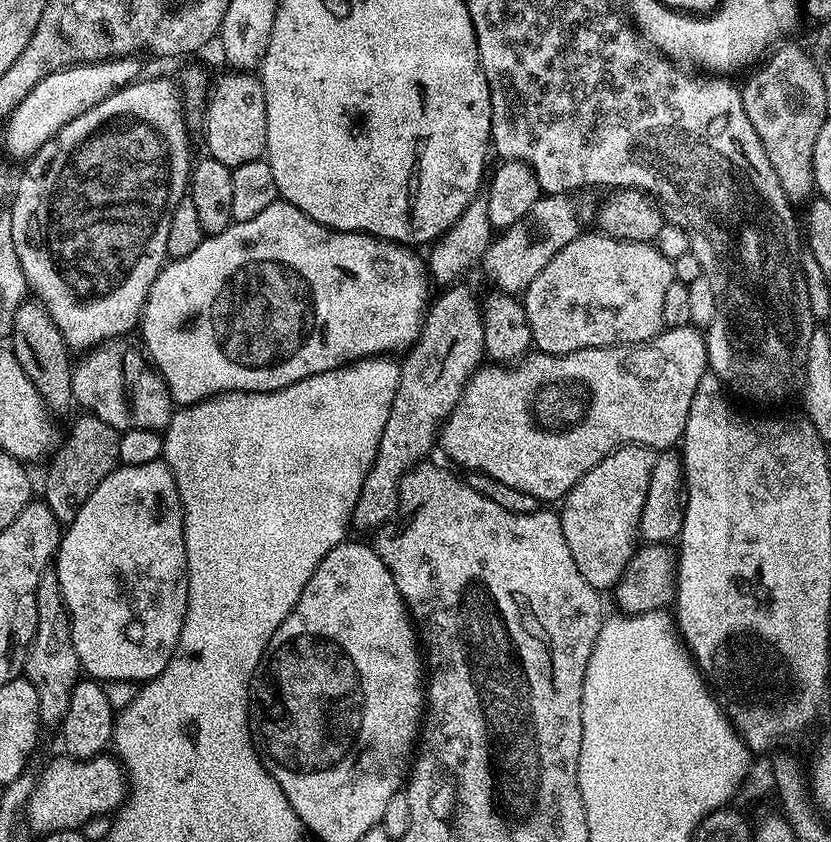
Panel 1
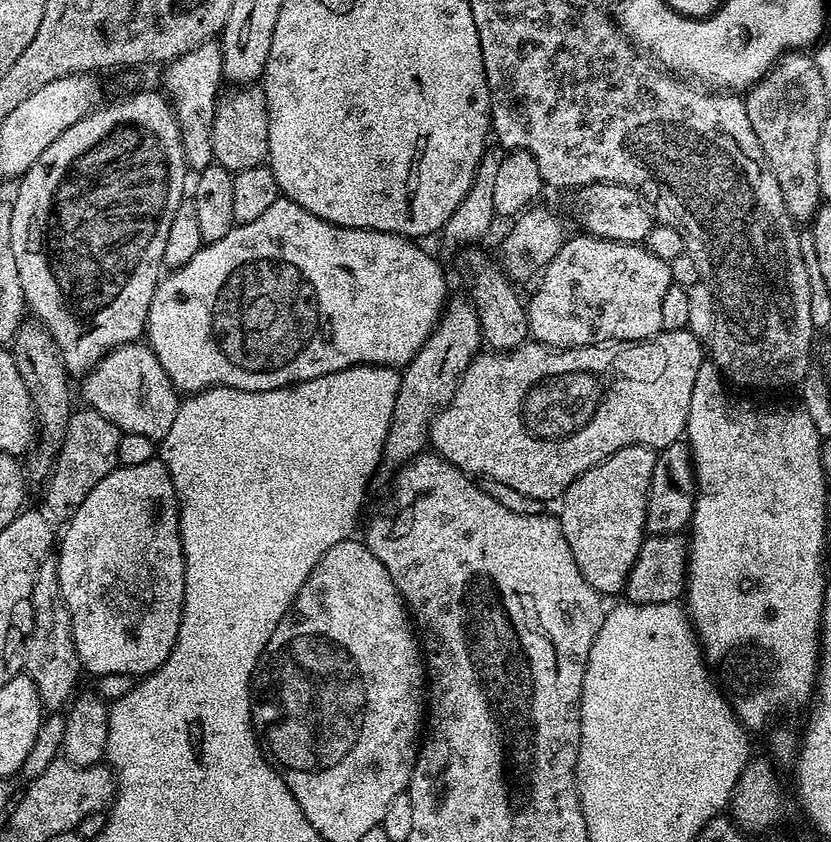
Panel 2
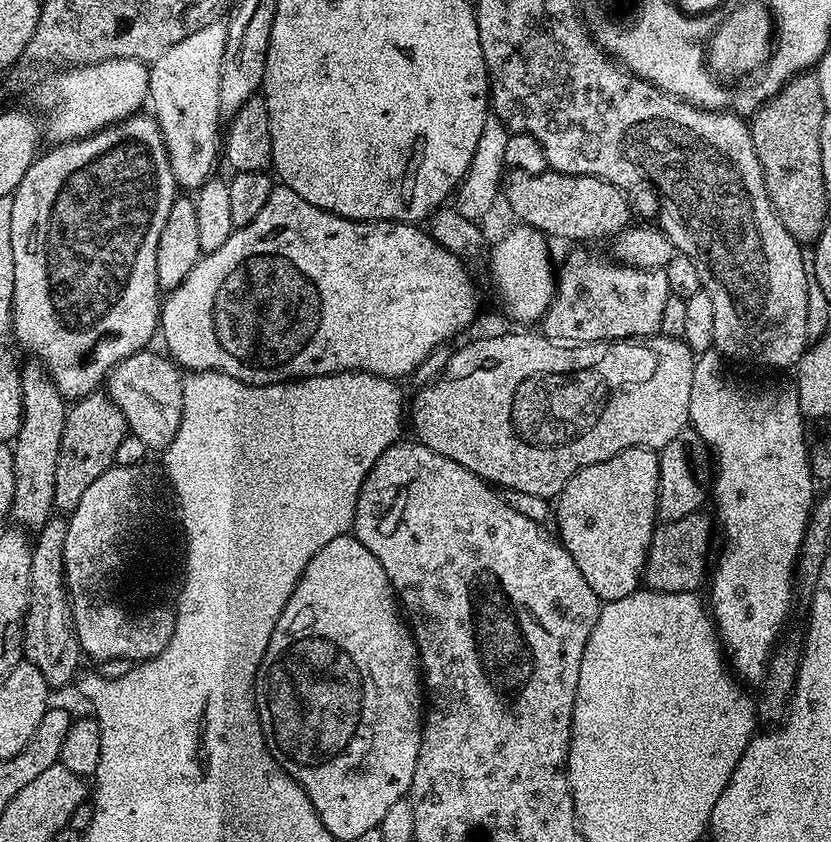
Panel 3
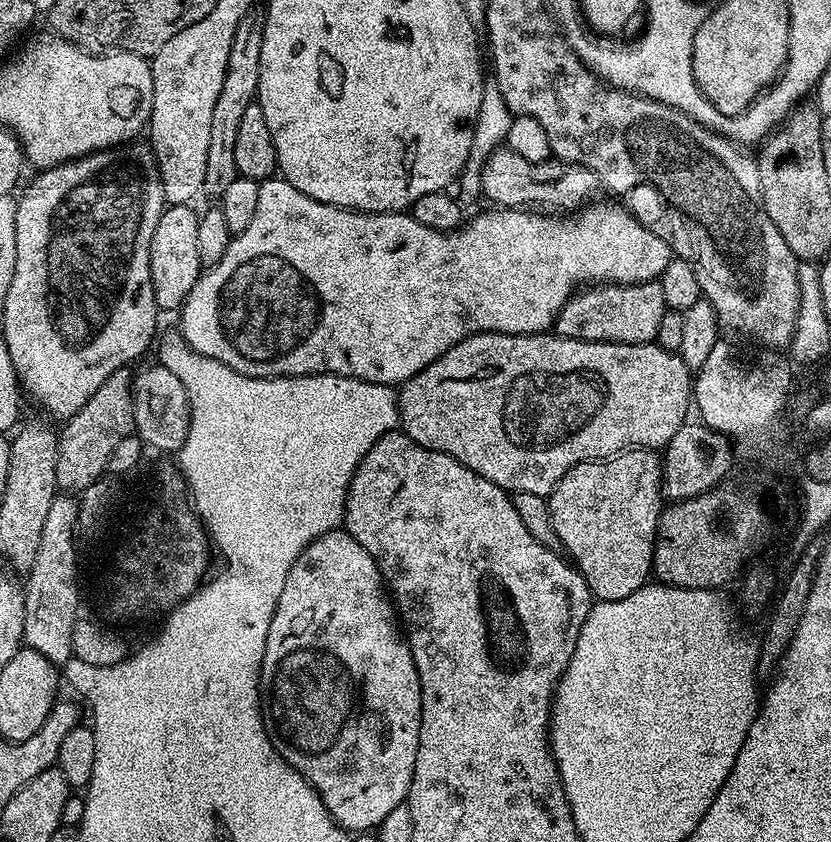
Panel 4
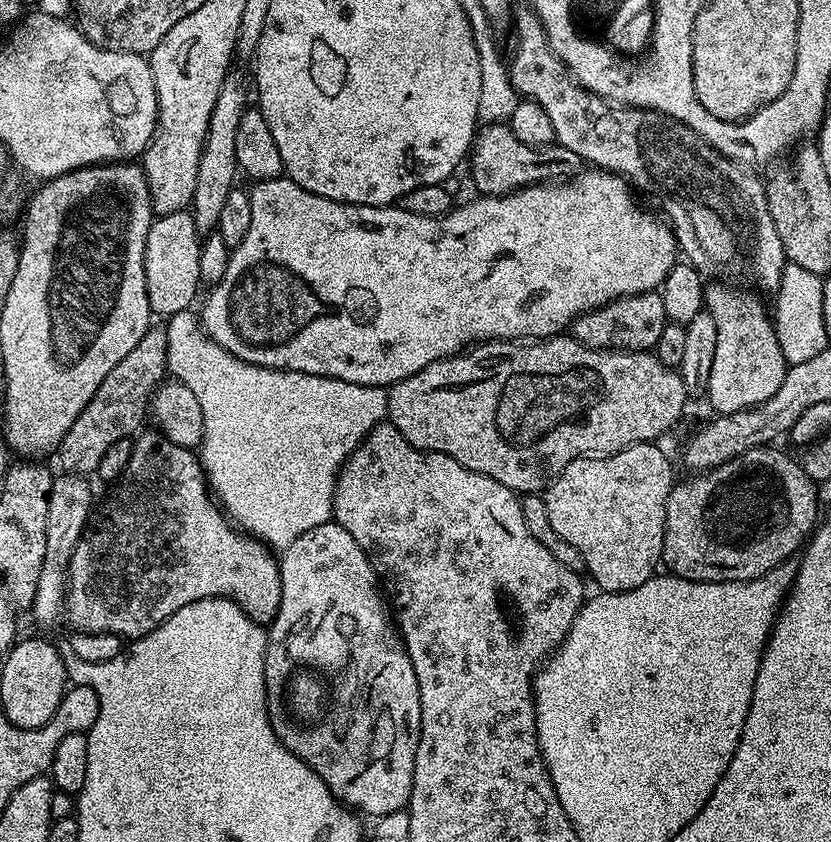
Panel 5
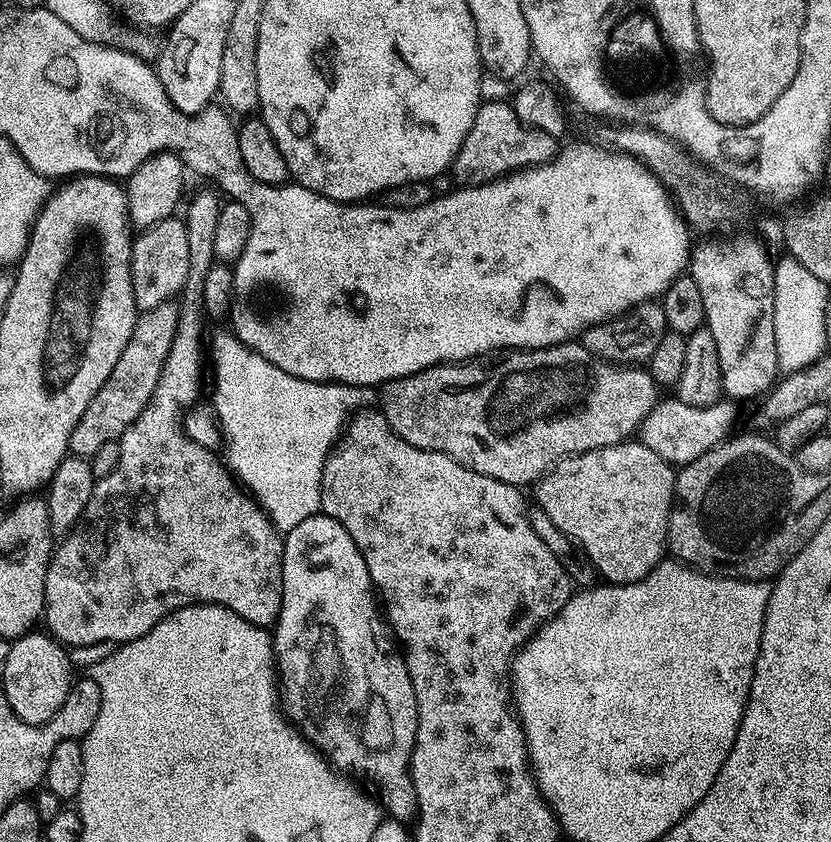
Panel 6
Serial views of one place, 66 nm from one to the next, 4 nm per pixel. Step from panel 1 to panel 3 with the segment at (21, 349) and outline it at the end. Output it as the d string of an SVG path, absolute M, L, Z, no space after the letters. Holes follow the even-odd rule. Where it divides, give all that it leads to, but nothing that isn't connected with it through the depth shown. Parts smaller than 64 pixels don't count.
M39 362L20 368L22 386L22 426L11 445L14 462L14 502L11 519L25 529L39 530L54 512L54 482L58 466L58 450L62 446L62 426L66 426L66 398L56 388L48 369Z

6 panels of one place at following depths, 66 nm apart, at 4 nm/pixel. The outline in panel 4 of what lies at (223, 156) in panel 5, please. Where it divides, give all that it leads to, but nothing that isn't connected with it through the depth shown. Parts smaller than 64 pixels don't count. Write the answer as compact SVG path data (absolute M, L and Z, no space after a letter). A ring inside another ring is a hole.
M260 14L244 16L234 30L234 42L230 42L230 58L226 58L226 78L222 78L222 90L218 90L218 102L214 102L214 111L210 118L210 142L206 146L203 190L205 197L219 198L226 194L230 182L234 182L238 174L234 162L234 141L238 139L238 125L242 122L242 114L246 114L246 106L256 100L263 33L264 18Z

